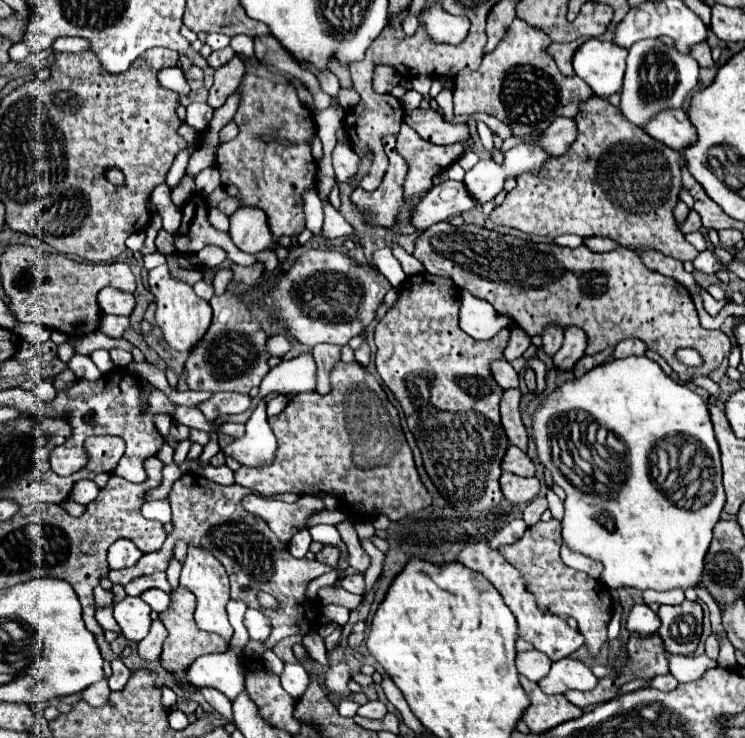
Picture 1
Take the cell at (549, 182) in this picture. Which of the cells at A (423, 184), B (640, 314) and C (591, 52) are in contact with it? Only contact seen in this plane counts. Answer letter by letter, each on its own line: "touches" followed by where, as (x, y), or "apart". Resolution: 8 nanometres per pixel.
A: apart
B: touches (628, 248)
C: touches (600, 96)

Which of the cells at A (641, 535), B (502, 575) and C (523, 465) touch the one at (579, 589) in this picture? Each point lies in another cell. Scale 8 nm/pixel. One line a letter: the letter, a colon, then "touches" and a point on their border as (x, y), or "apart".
A: touches (561, 532)
B: touches (526, 584)
C: apart

